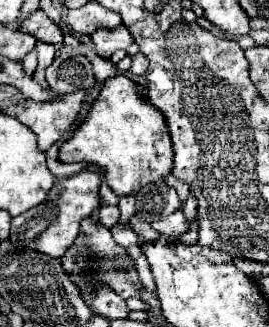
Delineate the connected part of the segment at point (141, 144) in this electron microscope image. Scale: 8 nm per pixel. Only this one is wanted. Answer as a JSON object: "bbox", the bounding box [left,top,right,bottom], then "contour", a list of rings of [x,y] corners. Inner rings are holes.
{"bbox":[59,75,173,195],"contour":[[[127,75],[105,81],[99,97],[71,139],[59,147],[59,161],[85,161],[105,171],[107,185],[117,193],[135,195],[143,185],[163,181],[173,169],[173,143],[165,117],[149,101],[141,99],[135,83]]]}

